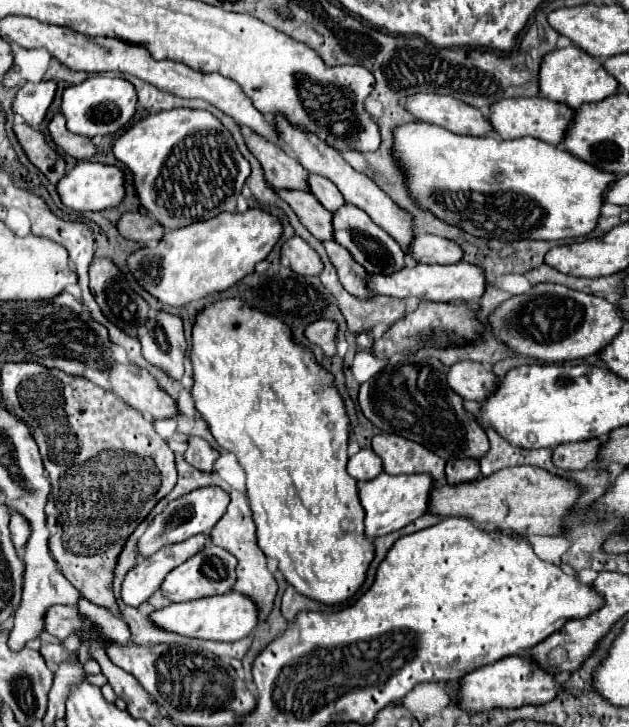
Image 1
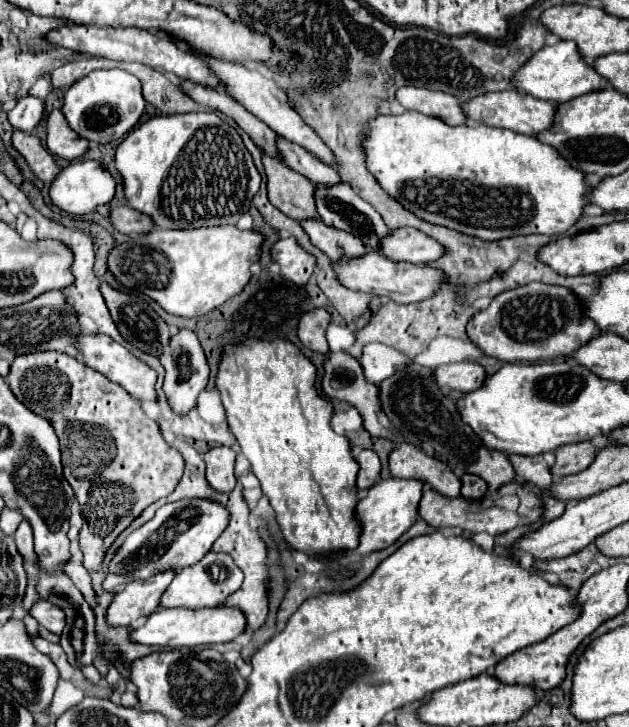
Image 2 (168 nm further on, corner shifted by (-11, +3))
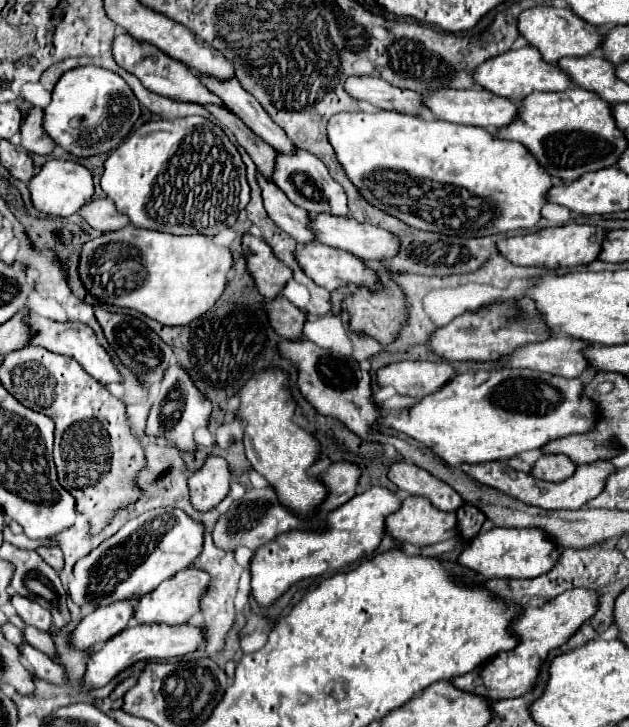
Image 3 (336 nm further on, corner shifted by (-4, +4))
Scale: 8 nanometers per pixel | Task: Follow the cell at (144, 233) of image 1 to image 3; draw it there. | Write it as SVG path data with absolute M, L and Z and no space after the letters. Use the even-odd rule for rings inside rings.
M99 198L99 200L89 200L85 206L79 210L81 218L95 230L99 232L113 232L129 224L129 218L125 214L117 212L113 206L113 200L109 198Z

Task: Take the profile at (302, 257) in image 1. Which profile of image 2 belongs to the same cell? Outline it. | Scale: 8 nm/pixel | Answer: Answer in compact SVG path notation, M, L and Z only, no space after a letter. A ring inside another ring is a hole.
M292 235L272 245L272 259L280 263L280 273L296 285L306 285L316 269L316 257L308 255Z

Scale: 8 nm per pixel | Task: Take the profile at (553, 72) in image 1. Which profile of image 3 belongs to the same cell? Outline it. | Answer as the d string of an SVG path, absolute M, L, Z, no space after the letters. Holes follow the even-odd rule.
M523 46L519 50L509 50L505 54L499 54L495 58L485 60L483 64L479 64L473 70L473 82L479 84L481 88L485 88L487 92L501 96L501 98L509 98L511 102L519 104L525 96L529 96L531 92L563 92L565 88L571 86L569 76L563 74L563 70L559 70L559 66L547 64L541 54L537 52L537 48L533 46Z

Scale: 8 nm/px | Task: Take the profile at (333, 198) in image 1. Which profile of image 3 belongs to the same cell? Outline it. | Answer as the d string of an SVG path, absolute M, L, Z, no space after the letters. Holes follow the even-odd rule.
M197 74L203 86L207 86L209 92L217 94L221 98L223 106L237 114L257 136L261 136L269 146L273 146L277 152L291 154L295 150L295 144L287 138L287 134L265 114L263 106L241 88L241 84L233 78L227 82L221 82L219 78L211 78L209 74Z

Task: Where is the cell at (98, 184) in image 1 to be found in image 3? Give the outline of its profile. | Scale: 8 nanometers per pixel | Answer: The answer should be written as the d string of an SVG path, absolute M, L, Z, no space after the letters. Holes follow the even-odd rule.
M49 160L31 178L29 192L31 192L31 202L33 202L35 210L39 210L47 216L71 216L71 214L79 212L79 208L93 196L93 176L85 166L81 166L77 162Z

